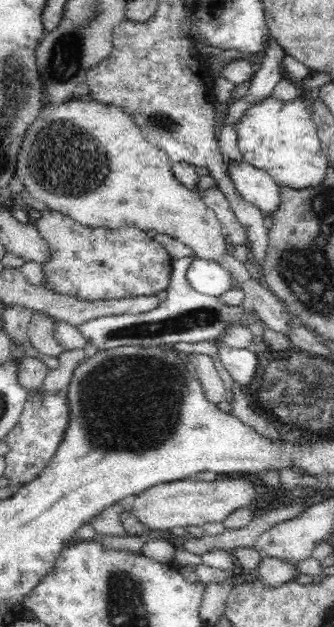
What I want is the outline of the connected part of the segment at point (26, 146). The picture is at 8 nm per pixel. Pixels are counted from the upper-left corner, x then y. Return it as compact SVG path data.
M71 98L67 102L59 105L54 105L51 112L44 114L44 118L40 118L30 130L28 130L28 136L26 136L26 142L23 144L22 152L19 152L18 156L18 168L17 176L22 179L22 184L24 189L28 191L36 200L40 200L42 204L45 204L46 208L53 209L54 212L59 212L62 216L67 216L72 220L76 221L78 224L82 224L87 227L92 228L131 228L137 227L144 229L146 231L154 231L156 234L165 234L170 236L170 238L175 238L183 244L186 244L192 251L192 255L204 260L212 260L214 262L219 262L222 267L230 271L231 277L234 280L235 285L242 287L245 294L245 299L240 303L244 307L254 309L259 317L264 321L264 324L270 330L275 330L280 332L284 336L290 338L290 322L294 319L292 316L285 311L285 306L283 303L275 297L264 285L258 285L256 281L250 279L244 264L235 260L232 255L227 255L225 240L222 238L221 226L217 216L214 214L212 209L206 206L206 203L200 198L199 194L193 192L192 189L186 189L173 174L173 168L171 159L167 156L167 153L162 151L158 147L154 147L146 138L142 130L134 123L134 120L128 114L119 107L114 107L112 105L105 105L98 101L90 101L88 103L80 101L79 99Z

